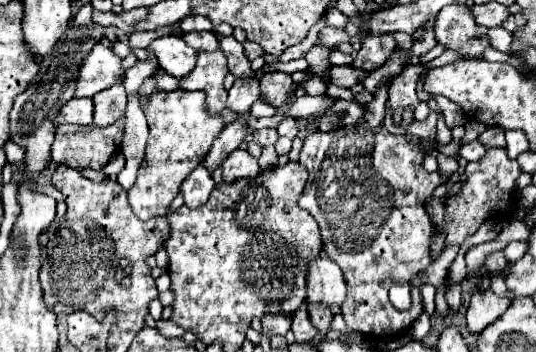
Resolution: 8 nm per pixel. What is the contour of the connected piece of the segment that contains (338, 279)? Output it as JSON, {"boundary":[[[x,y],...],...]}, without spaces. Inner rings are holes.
{"boundary":[[[320,253],[320,257],[310,263],[306,285],[310,303],[322,303],[326,307],[332,307],[342,305],[346,297],[346,285],[340,267],[332,263],[324,253]]]}

